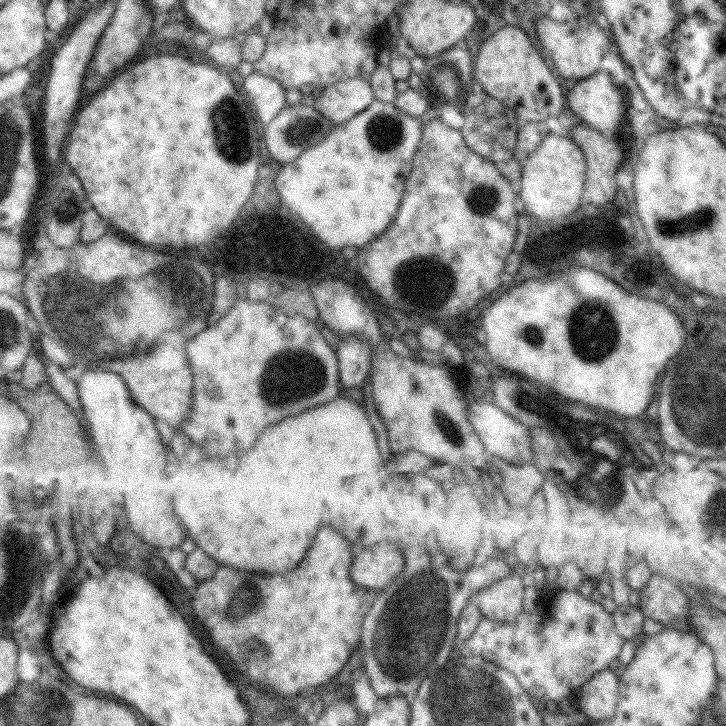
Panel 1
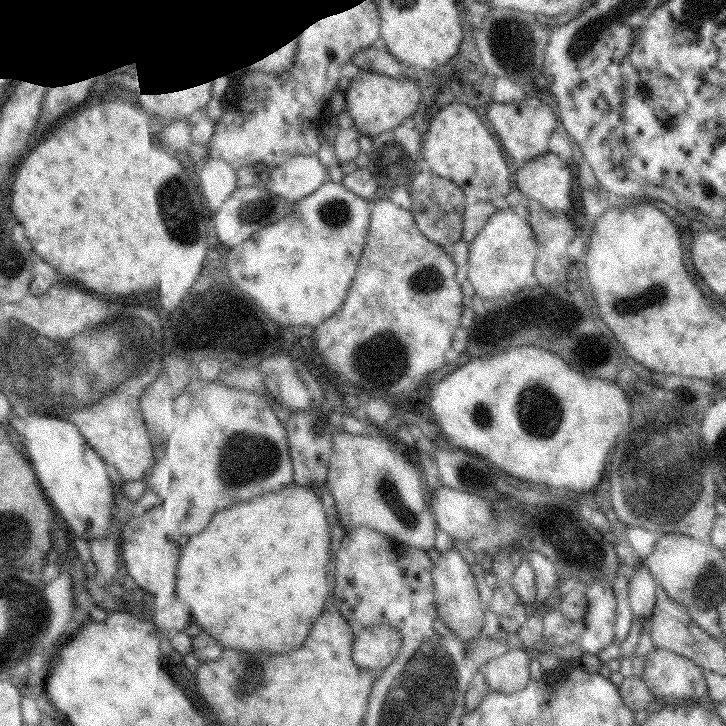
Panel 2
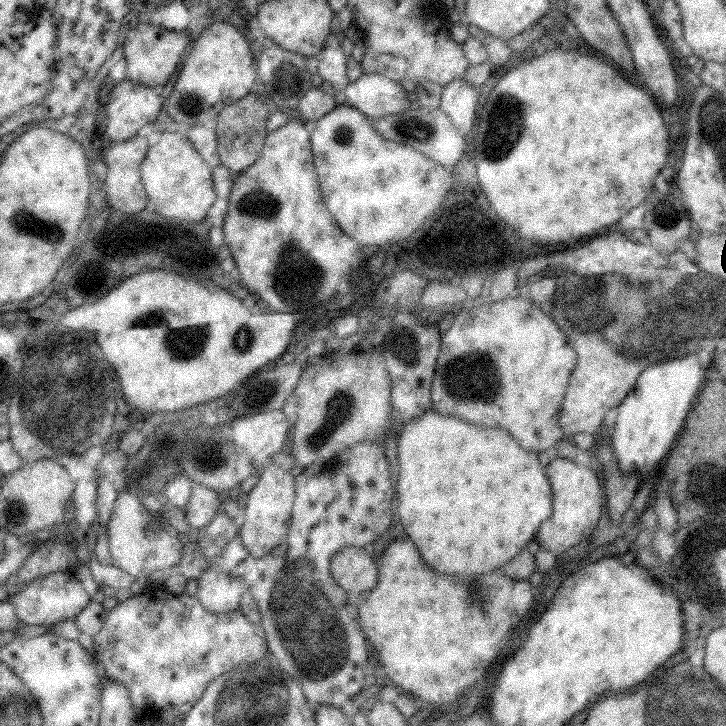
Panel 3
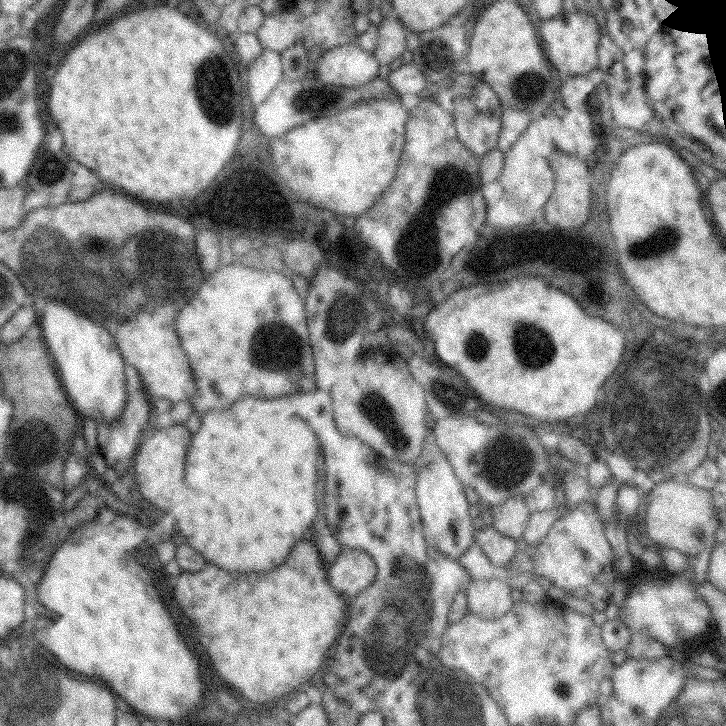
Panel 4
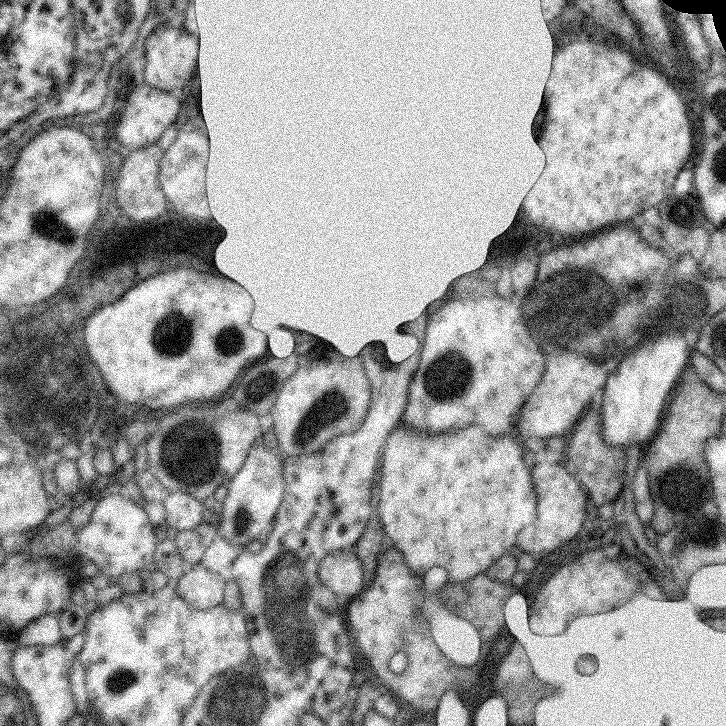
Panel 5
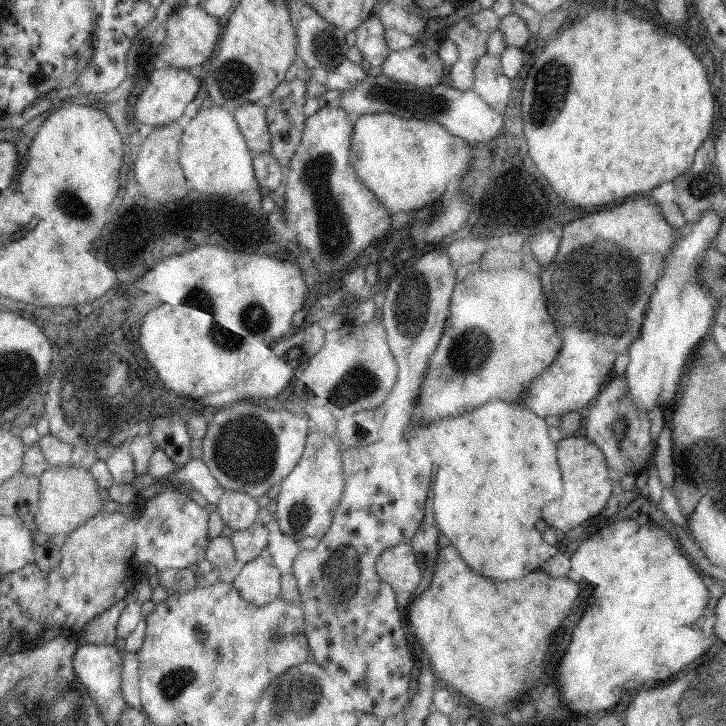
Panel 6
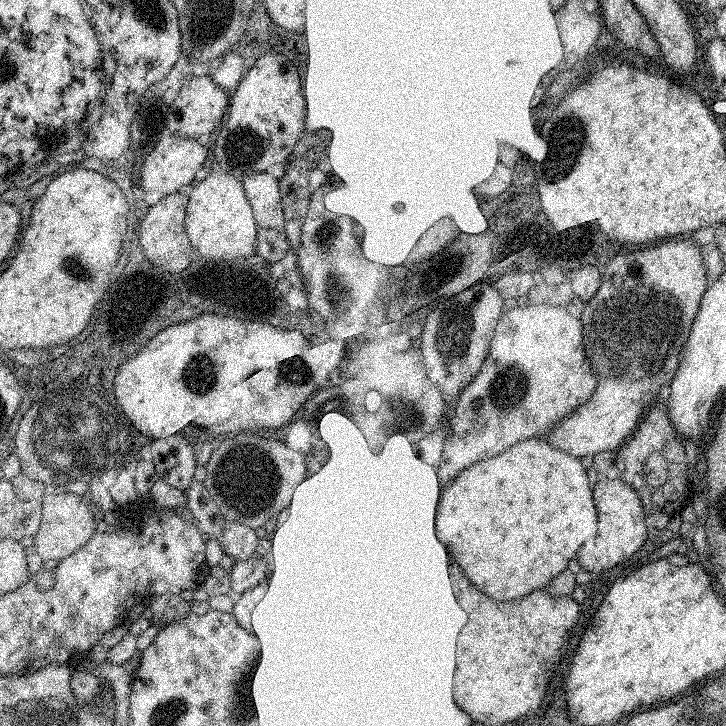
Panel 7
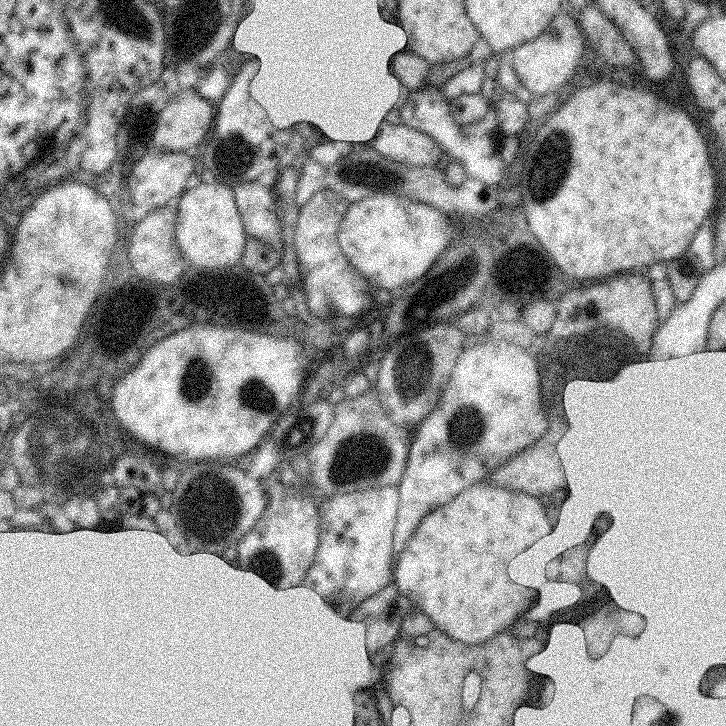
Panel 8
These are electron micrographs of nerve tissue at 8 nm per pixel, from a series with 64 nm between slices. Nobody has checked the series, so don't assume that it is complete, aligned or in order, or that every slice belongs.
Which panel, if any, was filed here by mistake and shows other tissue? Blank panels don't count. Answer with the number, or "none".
none

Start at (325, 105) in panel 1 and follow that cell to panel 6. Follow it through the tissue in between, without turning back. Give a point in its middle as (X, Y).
(420, 67)

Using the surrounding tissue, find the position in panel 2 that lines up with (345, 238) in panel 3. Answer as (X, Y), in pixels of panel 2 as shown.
(335, 318)

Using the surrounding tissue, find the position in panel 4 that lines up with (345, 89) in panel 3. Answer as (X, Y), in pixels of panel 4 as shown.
(376, 64)

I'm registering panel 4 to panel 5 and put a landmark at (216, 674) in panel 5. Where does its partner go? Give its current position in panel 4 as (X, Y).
(468, 680)

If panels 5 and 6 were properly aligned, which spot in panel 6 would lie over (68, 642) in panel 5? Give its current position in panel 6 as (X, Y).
(124, 640)

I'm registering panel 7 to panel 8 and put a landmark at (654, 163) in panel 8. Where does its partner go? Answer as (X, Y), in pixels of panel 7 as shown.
(670, 143)

